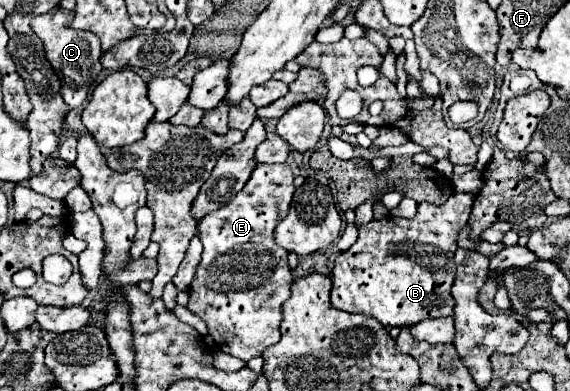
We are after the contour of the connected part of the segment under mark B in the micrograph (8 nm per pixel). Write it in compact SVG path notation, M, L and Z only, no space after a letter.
M453 194L447 204L435 206L421 202L413 218L385 216L381 220L371 220L365 226L359 226L359 240L347 250L341 252L335 260L331 272L331 304L339 310L359 312L377 318L385 328L391 326L411 326L425 318L445 318L453 316L455 300L451 296L451 284L455 278L453 254L457 250L457 234L467 224L471 214L473 194Z

